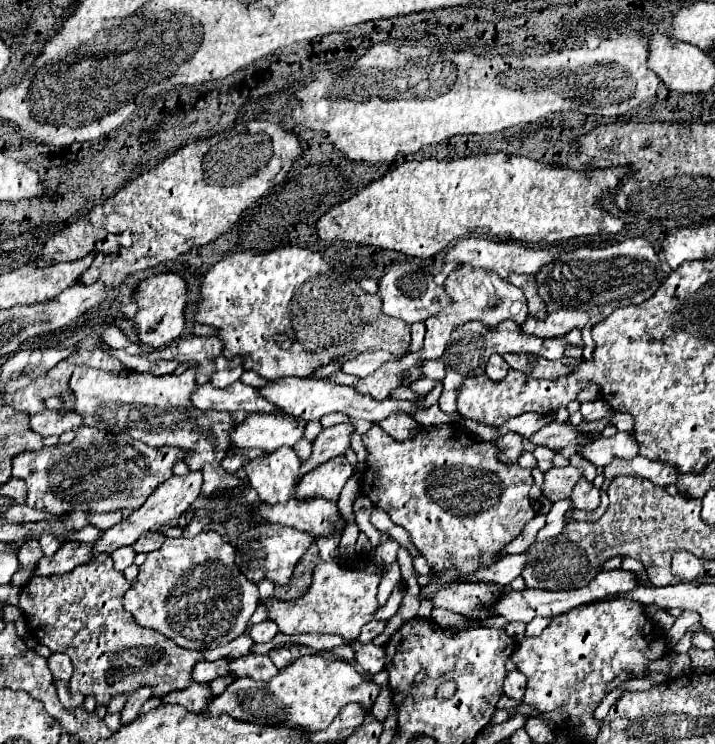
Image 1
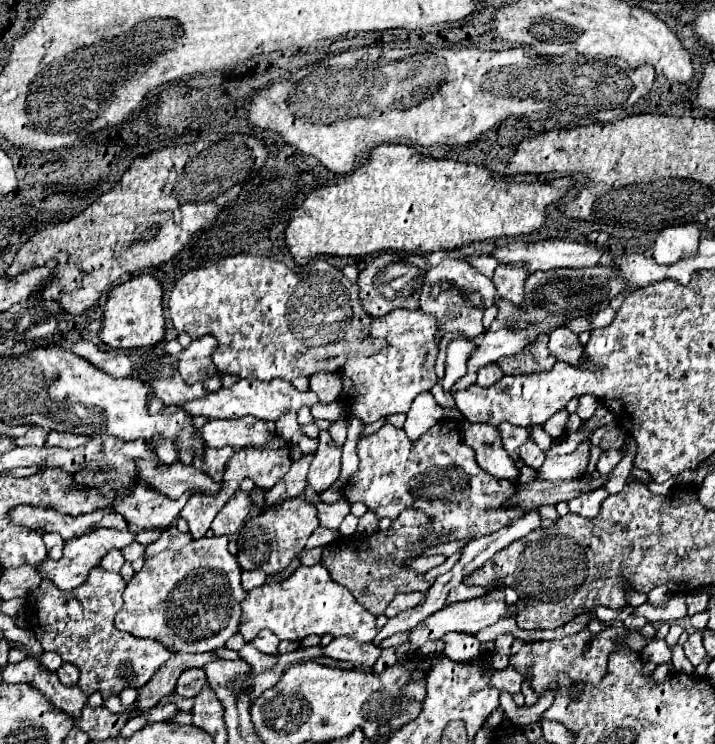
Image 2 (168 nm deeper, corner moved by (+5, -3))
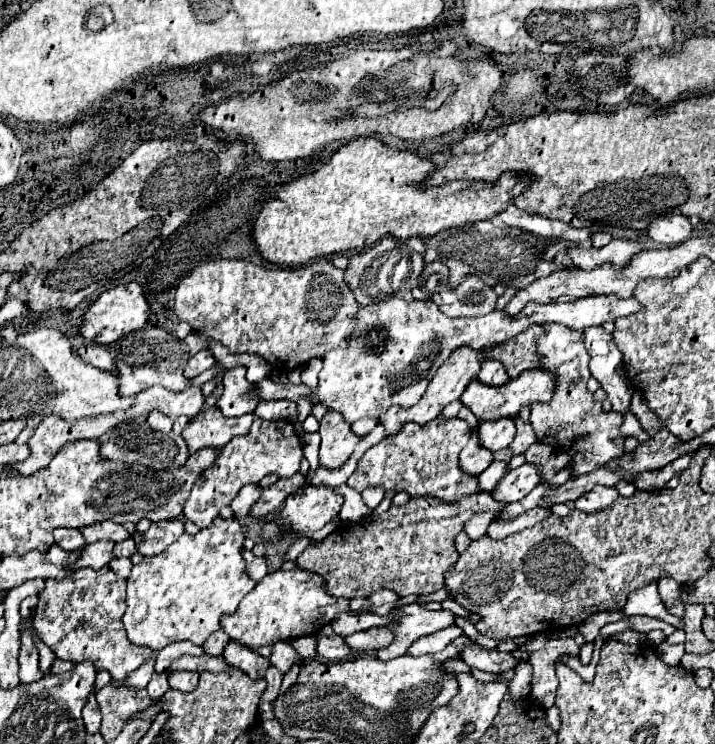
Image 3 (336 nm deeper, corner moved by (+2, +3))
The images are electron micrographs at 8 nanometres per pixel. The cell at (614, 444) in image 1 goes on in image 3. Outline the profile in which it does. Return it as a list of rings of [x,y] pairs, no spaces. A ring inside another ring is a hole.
[[[524,462],[520,468],[510,470],[492,494],[494,494],[494,498],[498,498],[502,502],[518,502],[526,494],[530,494],[532,488],[536,488],[540,484],[540,480],[542,480],[540,466]]]

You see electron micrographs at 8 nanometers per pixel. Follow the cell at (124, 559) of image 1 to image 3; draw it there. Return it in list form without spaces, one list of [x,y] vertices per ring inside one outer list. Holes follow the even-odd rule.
[[[98,540],[94,544],[88,544],[82,558],[78,560],[78,568],[90,566],[90,568],[98,570],[102,566],[108,566],[110,560],[114,558],[112,550],[114,550],[114,542],[110,542],[110,540]]]

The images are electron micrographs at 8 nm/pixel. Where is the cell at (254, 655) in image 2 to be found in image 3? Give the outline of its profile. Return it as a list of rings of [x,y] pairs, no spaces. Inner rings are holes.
[[[230,642],[222,656],[226,658],[226,662],[230,662],[230,666],[240,668],[244,674],[250,674],[250,678],[264,678],[270,666],[270,660],[266,656],[260,656],[256,650],[240,646],[240,642]]]

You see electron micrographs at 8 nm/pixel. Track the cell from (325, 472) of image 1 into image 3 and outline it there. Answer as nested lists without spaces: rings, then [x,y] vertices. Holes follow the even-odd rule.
[[[332,410],[320,422],[320,436],[320,464],[328,470],[340,468],[354,452],[354,446],[360,440],[350,432],[350,424],[338,412]]]

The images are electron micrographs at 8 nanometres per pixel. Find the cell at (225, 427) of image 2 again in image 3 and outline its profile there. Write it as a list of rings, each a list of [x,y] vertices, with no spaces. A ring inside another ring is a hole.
[[[208,408],[206,412],[200,412],[190,420],[190,424],[182,432],[182,438],[186,440],[190,454],[200,448],[222,448],[234,436],[246,436],[252,422],[254,414],[224,418],[218,408]]]

